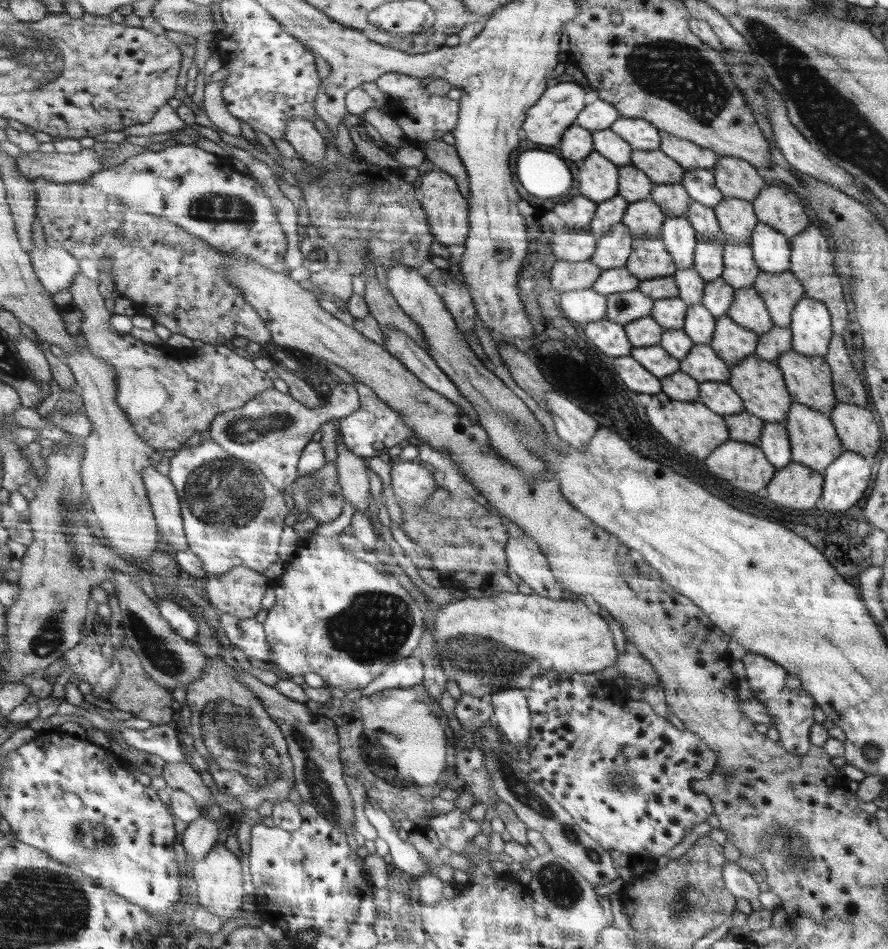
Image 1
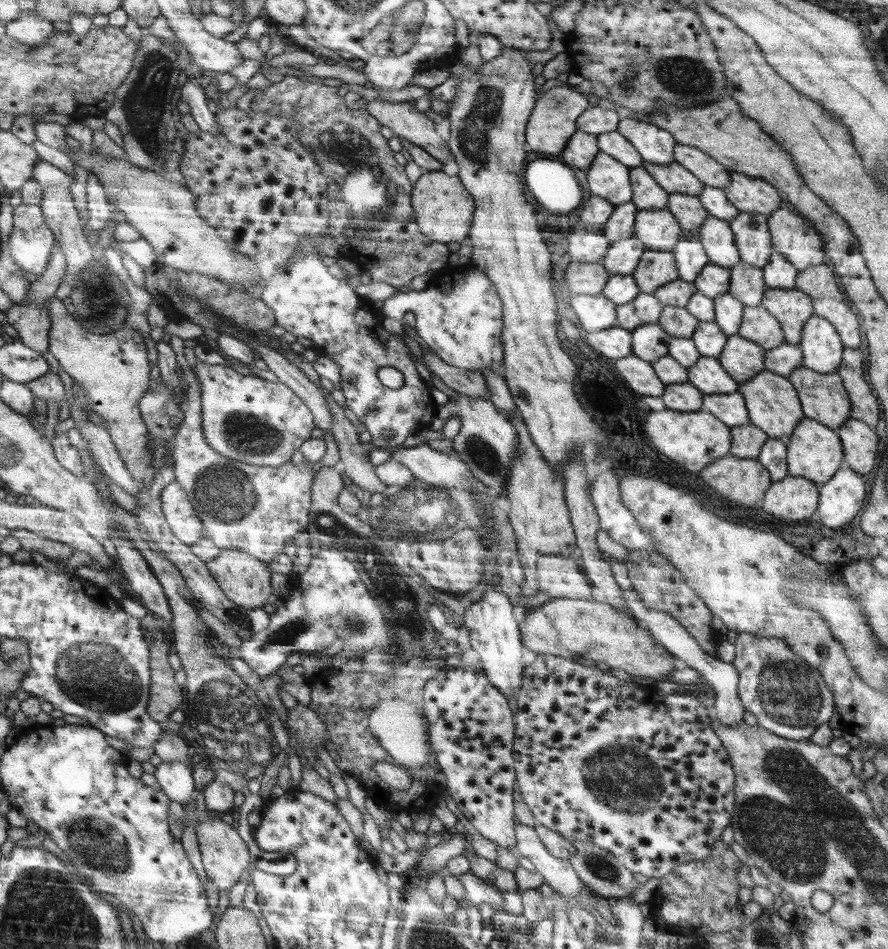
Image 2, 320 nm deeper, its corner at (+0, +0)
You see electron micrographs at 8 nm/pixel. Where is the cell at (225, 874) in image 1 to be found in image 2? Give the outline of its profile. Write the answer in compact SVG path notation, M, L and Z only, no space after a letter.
M208 814L204 819L202 818L199 825L195 827L195 831L201 853L201 862L206 875L212 879L212 882L218 886L219 890L230 890L230 886L234 886L240 881L242 872L250 864L246 844L238 836L238 832L217 815Z

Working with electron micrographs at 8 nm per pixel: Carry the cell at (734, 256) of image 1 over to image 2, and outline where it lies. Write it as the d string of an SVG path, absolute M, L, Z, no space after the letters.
M741 261L729 268L729 272L731 276L728 293L745 306L760 306L766 291L764 269Z

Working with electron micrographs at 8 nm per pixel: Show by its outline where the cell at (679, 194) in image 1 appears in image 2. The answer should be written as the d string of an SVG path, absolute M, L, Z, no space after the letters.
M669 194L667 209L677 217L684 235L699 237L702 223L707 219L709 212L702 206L697 196Z

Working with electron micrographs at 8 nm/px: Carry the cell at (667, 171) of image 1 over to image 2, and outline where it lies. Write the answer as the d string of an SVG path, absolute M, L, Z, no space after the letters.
M644 160L641 167L669 194L689 194L698 197L705 187L697 176L676 161L670 164L654 164Z

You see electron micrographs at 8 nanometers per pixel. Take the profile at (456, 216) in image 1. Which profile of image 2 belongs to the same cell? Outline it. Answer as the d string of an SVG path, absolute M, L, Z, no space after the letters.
M424 171L411 194L411 205L415 212L417 226L422 235L438 243L462 242L471 231L474 200L458 176L449 176L444 171Z

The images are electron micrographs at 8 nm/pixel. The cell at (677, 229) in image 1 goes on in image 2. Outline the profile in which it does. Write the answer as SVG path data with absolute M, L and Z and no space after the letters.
M683 235L673 249L677 262L678 279L693 283L709 264L708 256L699 238Z

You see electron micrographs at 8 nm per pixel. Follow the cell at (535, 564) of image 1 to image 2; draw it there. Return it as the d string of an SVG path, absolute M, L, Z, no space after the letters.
M558 554L539 556L537 576L541 592L552 597L592 600L591 588L583 569L569 557Z

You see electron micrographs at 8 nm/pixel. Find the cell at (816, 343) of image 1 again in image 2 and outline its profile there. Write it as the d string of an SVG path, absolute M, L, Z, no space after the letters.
M812 316L804 326L798 345L804 353L806 368L825 374L836 373L841 368L846 346L829 320Z

